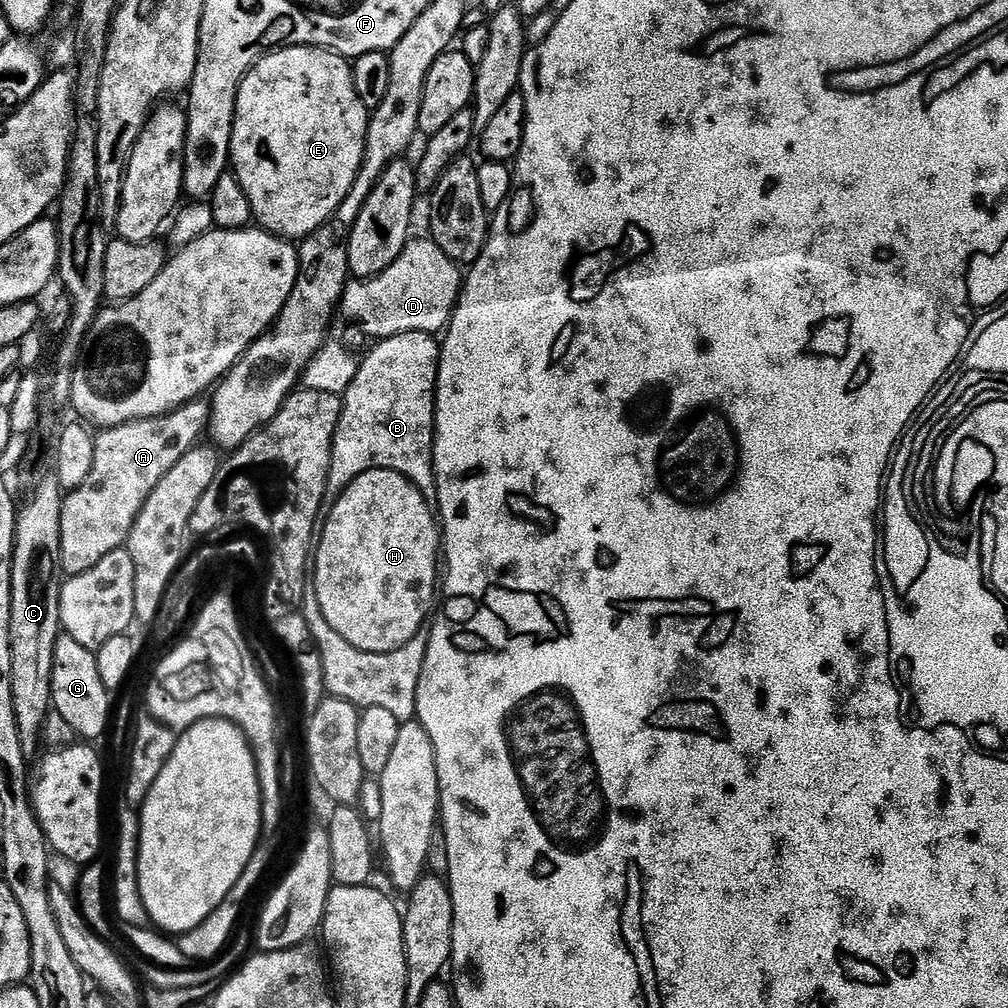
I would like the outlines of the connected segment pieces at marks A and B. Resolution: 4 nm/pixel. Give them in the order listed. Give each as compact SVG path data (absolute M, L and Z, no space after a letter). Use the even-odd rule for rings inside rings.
M197 398L190 404L176 408L173 412L167 412L165 416L155 416L150 420L135 420L129 424L120 424L116 428L106 428L96 436L94 470L90 472L90 478L83 487L65 495L62 506L62 558L60 561L64 567L65 577L86 574L86 570L98 566L98 562L102 562L106 554L127 545L130 530L138 514L144 509L144 504L150 498L154 486L162 482L164 475L191 448L201 443L200 435L203 432L205 435L209 428L209 405L203 399Z
M407 332L381 340L377 348L359 363L354 382L342 397L340 424L332 439L332 465L328 471L328 491L341 496L364 472L385 468L404 475L430 502L436 499L436 471L432 447L436 444L436 379L440 373L440 349L435 335Z

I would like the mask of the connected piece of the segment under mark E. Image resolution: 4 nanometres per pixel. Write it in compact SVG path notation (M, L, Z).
M294 44L277 48L252 65L236 95L231 167L250 198L255 223L266 232L303 241L332 219L354 186L368 145L370 110L358 98L352 65L331 48Z

